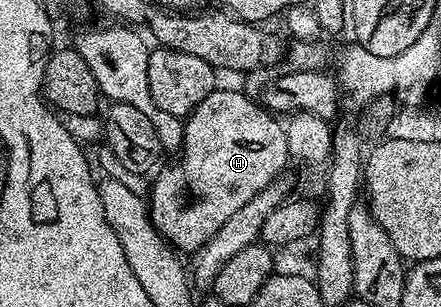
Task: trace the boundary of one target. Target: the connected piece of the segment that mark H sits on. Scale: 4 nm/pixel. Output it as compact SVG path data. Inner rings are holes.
M226 88L223 92L210 92L208 98L204 98L204 102L200 102L200 106L185 117L179 160L167 172L159 171L153 177L154 189L148 195L150 220L156 226L158 235L163 236L179 253L197 253L224 226L224 222L232 218L232 214L252 202L260 190L275 183L281 177L278 175L282 167L288 164L290 151L285 127L277 115L267 111L259 101L258 104L242 90L233 92Z

